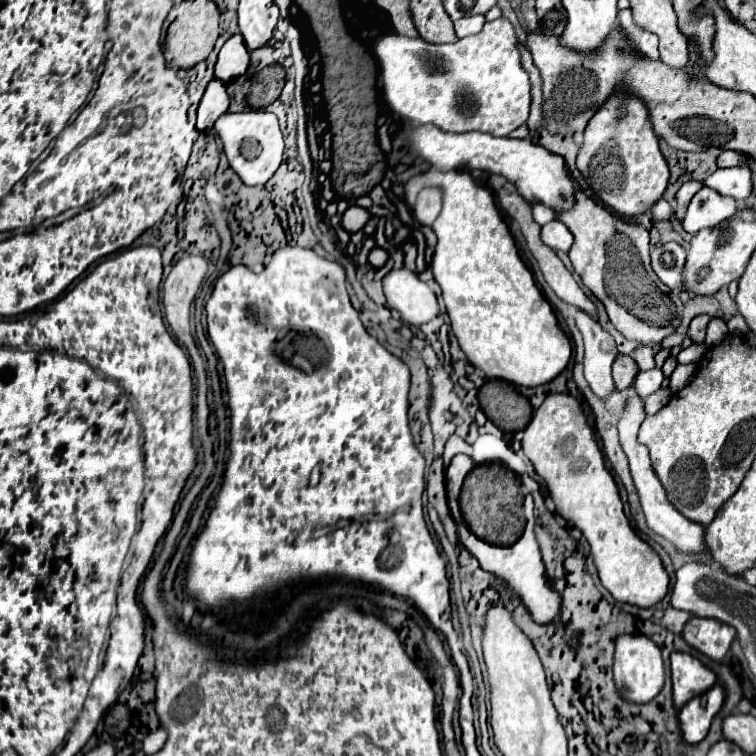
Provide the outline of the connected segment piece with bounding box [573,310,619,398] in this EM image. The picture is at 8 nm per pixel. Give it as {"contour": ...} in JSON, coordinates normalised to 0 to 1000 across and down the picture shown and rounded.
{"contour":[[[758,410],[758,421],[763,426],[766,439],[771,442],[774,452],[774,503],[779,505],[782,516],[800,526],[808,516],[813,516],[808,500],[808,484],[816,474],[816,458],[806,439],[795,434],[795,429],[771,410]]]}

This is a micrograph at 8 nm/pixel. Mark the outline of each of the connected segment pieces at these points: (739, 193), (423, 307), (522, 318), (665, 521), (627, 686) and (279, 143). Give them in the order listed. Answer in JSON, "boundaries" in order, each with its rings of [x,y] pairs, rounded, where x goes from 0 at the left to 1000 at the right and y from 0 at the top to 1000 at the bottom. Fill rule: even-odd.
{"boundaries":[[[[972,220],[972,222],[951,222],[946,230],[933,235],[933,246],[948,251],[956,259],[967,259],[975,267],[983,267],[991,262],[996,243],[993,243],[993,225],[988,220]]],[[[522,354],[515,362],[509,362],[507,386],[515,407],[525,410],[533,426],[544,431],[567,426],[581,415],[581,402],[575,389],[541,354]]],[[[567,225],[538,241],[536,265],[541,272],[544,257],[552,257],[560,246],[586,249],[586,275],[573,294],[581,320],[570,357],[586,384],[597,437],[618,476],[649,503],[671,503],[681,511],[716,511],[731,503],[747,489],[755,474],[755,455],[687,341],[652,257],[636,249],[618,228]]],[[[832,513],[829,516],[829,540],[824,545],[824,553],[819,556],[819,585],[821,585],[821,593],[824,593],[827,603],[832,606],[835,630],[837,630],[840,646],[843,646],[845,659],[848,659],[848,672],[853,677],[856,696],[866,706],[872,706],[880,714],[885,714],[898,730],[906,730],[906,733],[927,733],[927,730],[933,730],[933,696],[925,693],[925,690],[914,690],[911,685],[906,685],[903,680],[898,680],[898,675],[893,675],[893,669],[888,669],[888,664],[885,664],[885,659],[882,659],[882,653],[880,653],[872,632],[866,630],[866,624],[861,619],[856,590],[851,590],[851,587],[843,585],[843,571],[845,571],[845,563],[848,563],[851,556],[853,556],[851,532]]],[[[845,836],[821,839],[813,849],[811,897],[827,926],[843,929],[843,931],[853,931],[853,929],[864,926],[874,915],[877,899],[880,899],[880,878],[877,878],[872,854],[866,849],[861,849],[861,844],[853,844],[853,839],[845,839]]],[[[329,146],[329,148],[311,148],[311,151],[298,148],[284,161],[282,172],[295,188],[295,201],[303,212],[303,220],[316,230],[316,235],[327,246],[351,243],[372,220],[377,190],[364,151],[351,146]]]]}

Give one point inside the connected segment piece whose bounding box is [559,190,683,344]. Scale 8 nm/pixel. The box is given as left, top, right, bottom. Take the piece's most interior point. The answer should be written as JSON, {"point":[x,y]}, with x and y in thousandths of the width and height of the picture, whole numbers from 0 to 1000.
{"point":[808,337]}

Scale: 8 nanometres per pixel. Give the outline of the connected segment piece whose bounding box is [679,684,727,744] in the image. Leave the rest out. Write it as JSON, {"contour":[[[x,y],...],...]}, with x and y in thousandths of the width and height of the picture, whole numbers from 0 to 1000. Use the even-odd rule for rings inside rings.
{"contour":[[[948,905],[940,913],[919,921],[914,929],[909,929],[898,939],[898,958],[901,958],[901,966],[903,966],[906,981],[922,984],[935,974],[940,952],[956,937],[959,921],[962,918],[956,918],[956,907]]]}

